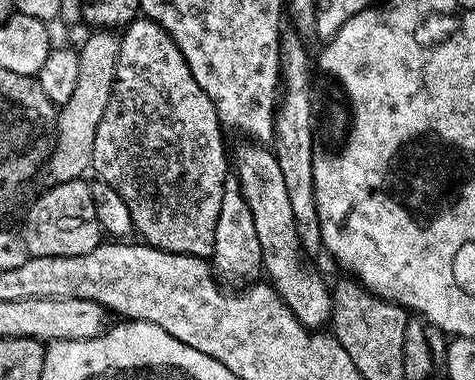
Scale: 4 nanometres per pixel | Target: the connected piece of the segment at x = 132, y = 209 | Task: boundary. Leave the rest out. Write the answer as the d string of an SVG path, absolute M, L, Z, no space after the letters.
M145 17L135 18L120 35L120 57L116 61L116 77L112 85L112 97L108 97L108 109L104 109L104 117L100 117L100 129L96 129L96 145L92 153L92 171L99 180L110 186L126 205L134 222L134 230L140 236L141 242L149 243L151 247L180 253L181 255L195 255L209 260L214 253L216 241L216 221L220 217L220 201L224 201L224 189L228 178L228 147L222 140L224 128L218 119L218 110L213 101L196 85L196 77L192 77L192 69L184 61L180 49L172 41L169 33L158 23L153 23Z

